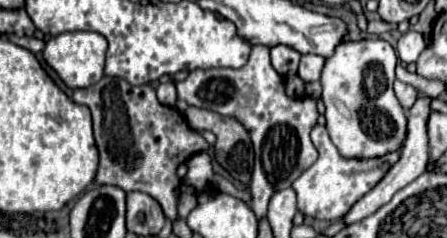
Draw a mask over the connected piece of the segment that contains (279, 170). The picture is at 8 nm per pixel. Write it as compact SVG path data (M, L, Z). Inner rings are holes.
M252 47L250 59L240 69L196 69L188 77L176 83L178 99L188 105L208 109L240 121L254 143L254 173L250 181L250 209L258 219L266 217L270 197L290 187L318 157L316 147L310 141L310 131L318 121L316 99L290 99L284 91L284 79L274 71L270 63L270 49Z

